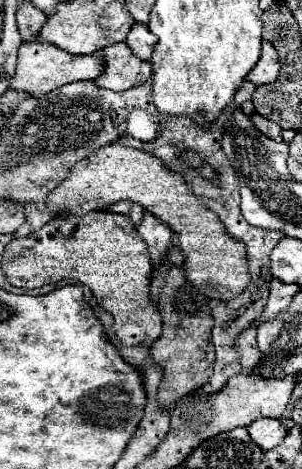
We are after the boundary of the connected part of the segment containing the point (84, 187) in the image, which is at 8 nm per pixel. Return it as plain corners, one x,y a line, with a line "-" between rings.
121,143
99,147
79,161
71,169
69,177
49,195
49,209
59,215
85,215
89,211
105,209
121,199
137,201
143,209
171,225
171,231
179,237
179,247
187,259
185,271
189,271
189,281
199,293
209,299
223,301
245,291
251,281
245,243
227,233
221,219
191,191
183,175
171,171
159,157
147,151
125,147

